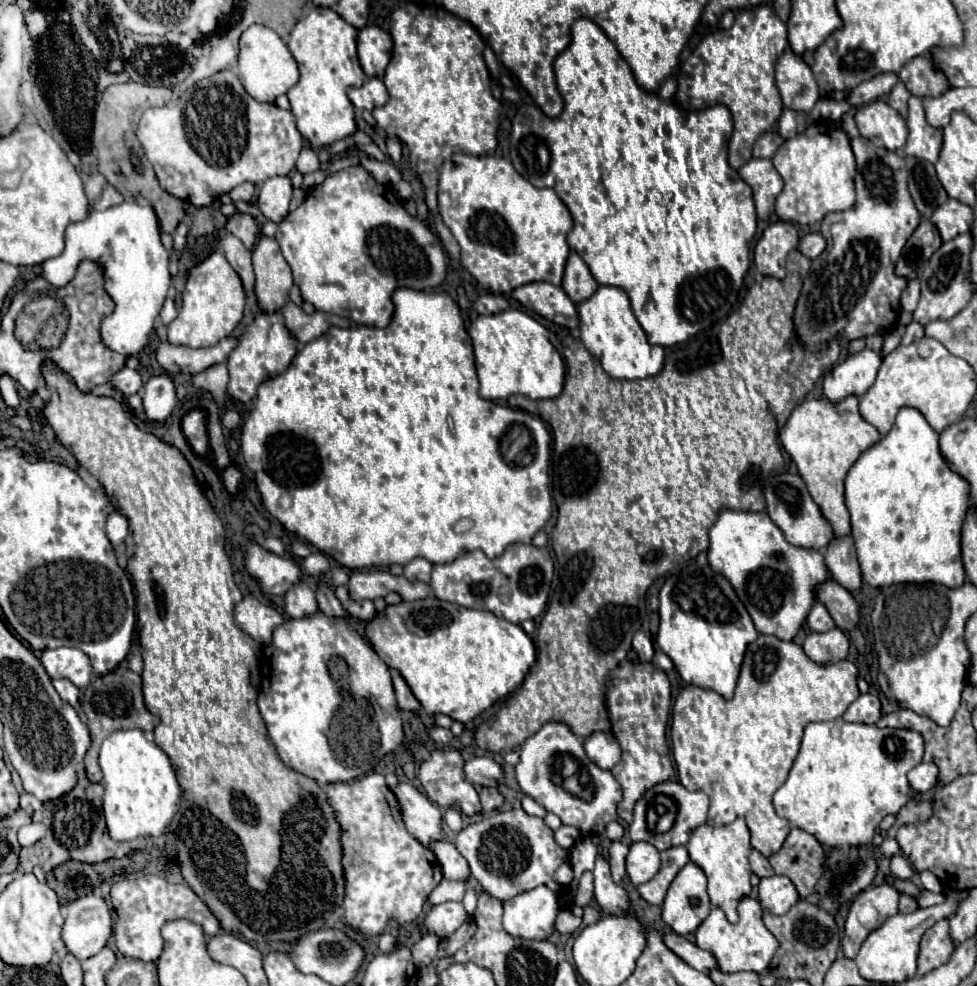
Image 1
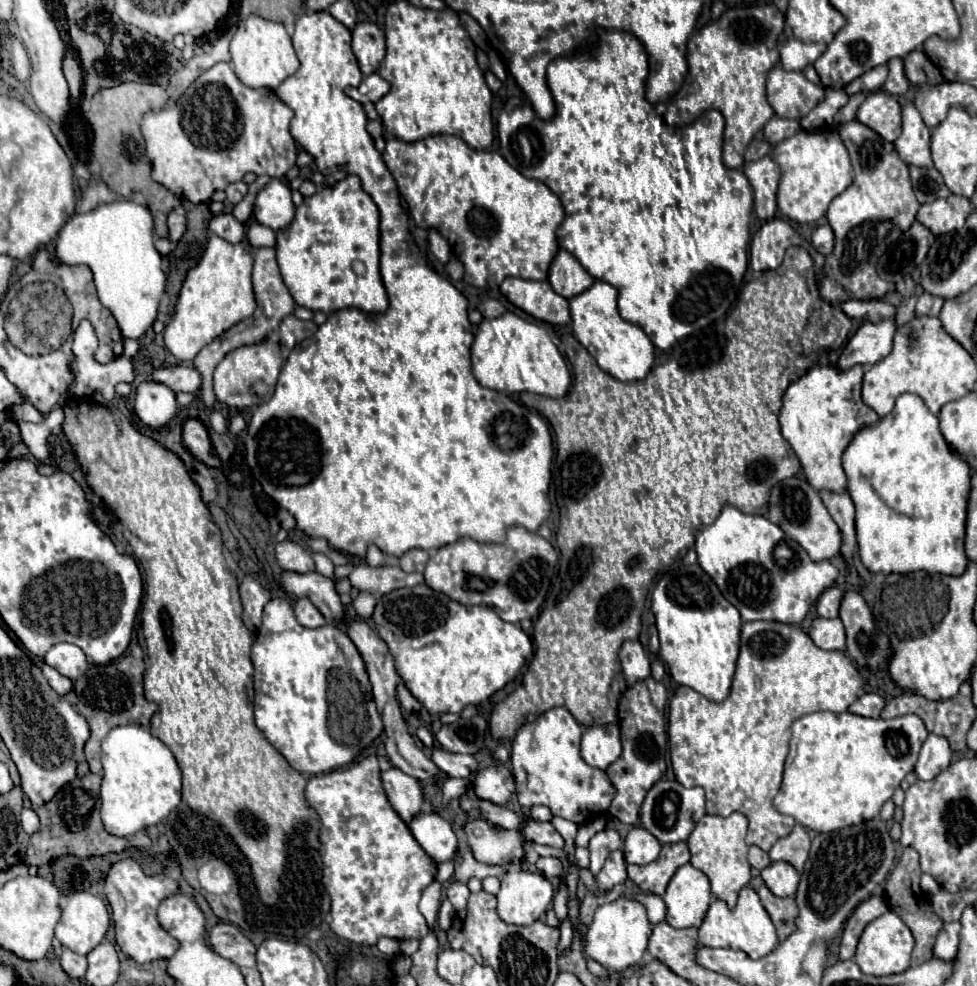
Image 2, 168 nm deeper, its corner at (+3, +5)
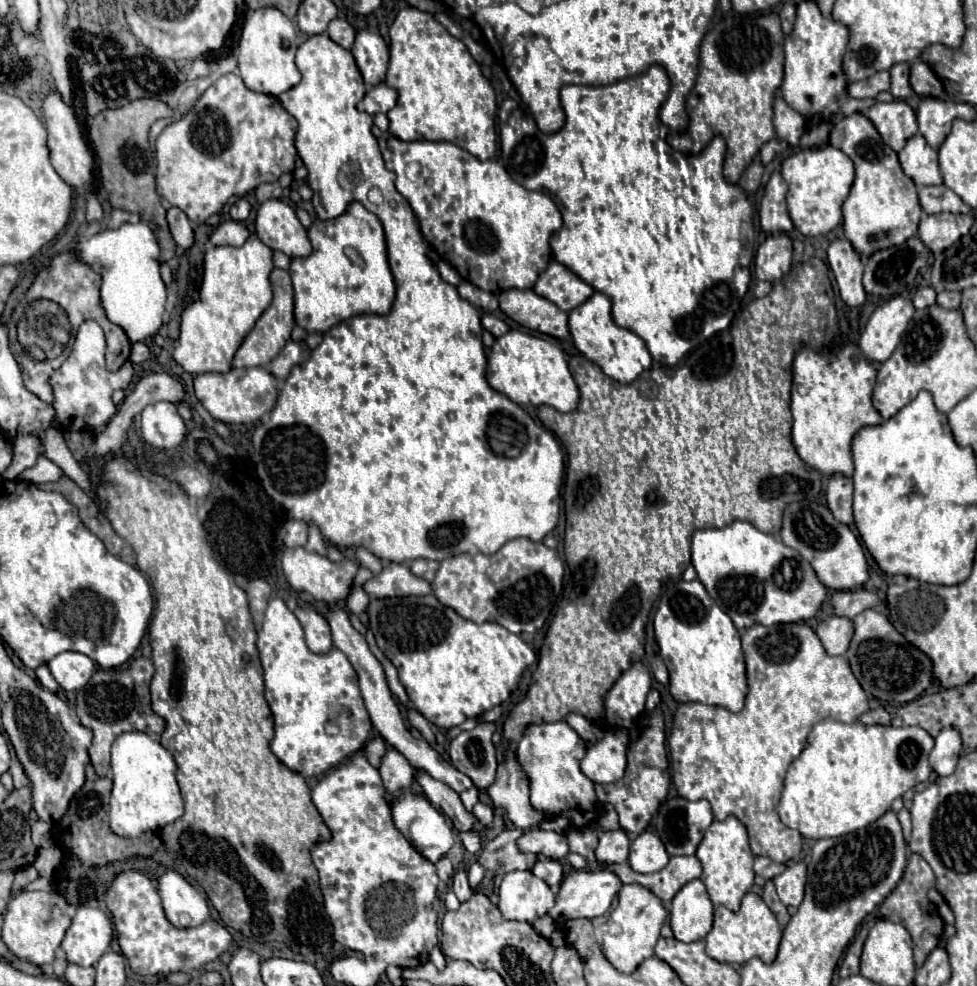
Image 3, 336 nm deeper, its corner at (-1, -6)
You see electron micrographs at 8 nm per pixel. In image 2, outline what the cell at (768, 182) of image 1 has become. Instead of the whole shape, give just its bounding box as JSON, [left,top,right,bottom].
[742,155,780,219]

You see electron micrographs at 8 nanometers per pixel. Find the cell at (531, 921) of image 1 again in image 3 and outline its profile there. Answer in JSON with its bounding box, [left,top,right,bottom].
[498,870,554,924]

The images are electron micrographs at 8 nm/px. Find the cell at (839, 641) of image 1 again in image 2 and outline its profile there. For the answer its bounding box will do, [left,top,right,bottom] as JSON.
[808,617,846,651]

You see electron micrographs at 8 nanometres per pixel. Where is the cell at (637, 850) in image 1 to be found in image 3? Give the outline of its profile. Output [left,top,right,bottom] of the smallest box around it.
[628,832,668,874]

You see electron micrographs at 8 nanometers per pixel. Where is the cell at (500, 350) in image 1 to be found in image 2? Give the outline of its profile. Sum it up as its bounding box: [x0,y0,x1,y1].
[472,311,570,397]

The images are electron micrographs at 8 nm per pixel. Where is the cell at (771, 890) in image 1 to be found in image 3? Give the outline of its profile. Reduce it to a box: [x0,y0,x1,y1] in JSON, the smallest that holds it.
[774,862,806,906]

